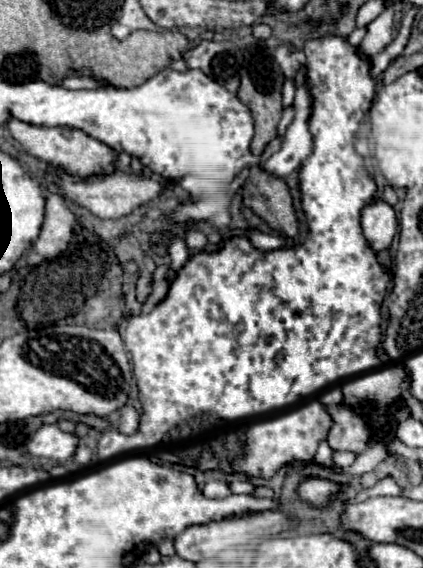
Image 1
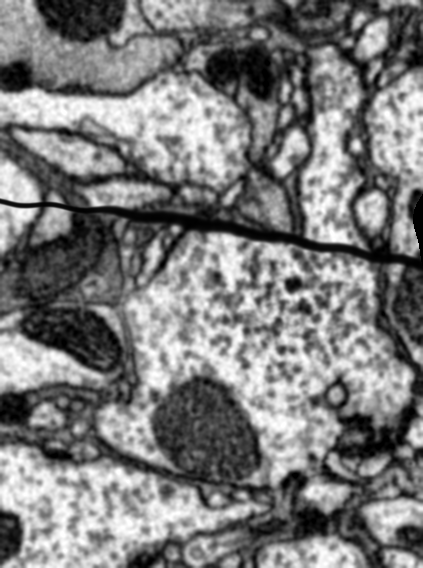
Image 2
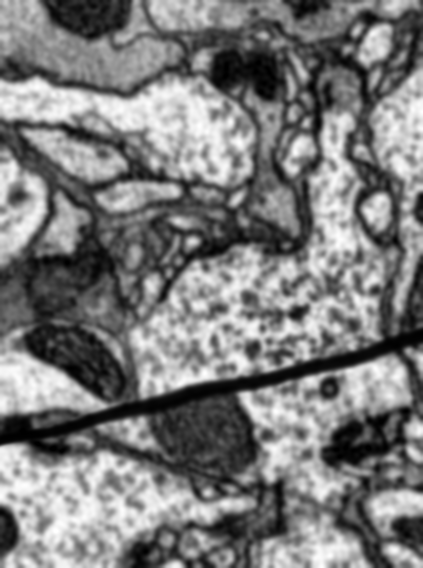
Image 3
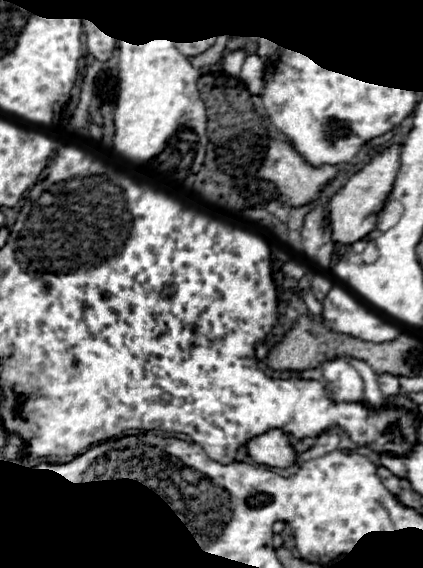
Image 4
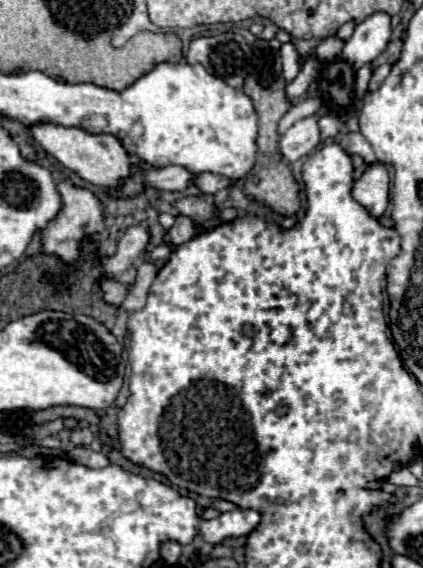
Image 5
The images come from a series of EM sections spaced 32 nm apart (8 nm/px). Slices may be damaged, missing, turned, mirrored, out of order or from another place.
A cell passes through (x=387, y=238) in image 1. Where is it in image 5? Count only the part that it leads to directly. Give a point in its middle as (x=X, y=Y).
(x=371, y=190)

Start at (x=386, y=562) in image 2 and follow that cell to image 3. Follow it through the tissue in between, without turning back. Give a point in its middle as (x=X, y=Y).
(x=404, y=559)

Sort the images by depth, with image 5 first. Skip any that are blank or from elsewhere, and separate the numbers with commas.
5, 4, 3, 2, 1

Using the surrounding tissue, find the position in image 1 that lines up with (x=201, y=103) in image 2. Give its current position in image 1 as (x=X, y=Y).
(x=205, y=99)

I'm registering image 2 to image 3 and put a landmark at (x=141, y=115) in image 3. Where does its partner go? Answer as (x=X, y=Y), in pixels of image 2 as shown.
(x=136, y=117)

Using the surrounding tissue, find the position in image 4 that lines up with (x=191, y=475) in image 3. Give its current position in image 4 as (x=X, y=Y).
(x=19, y=208)

